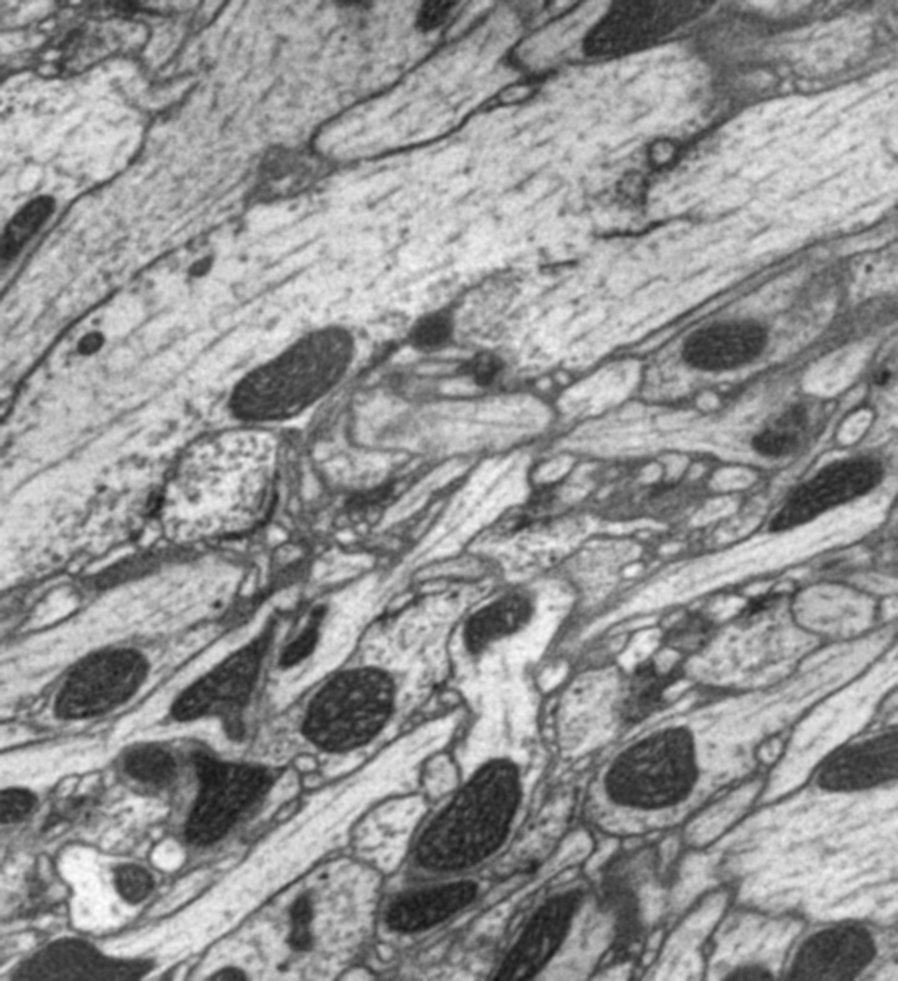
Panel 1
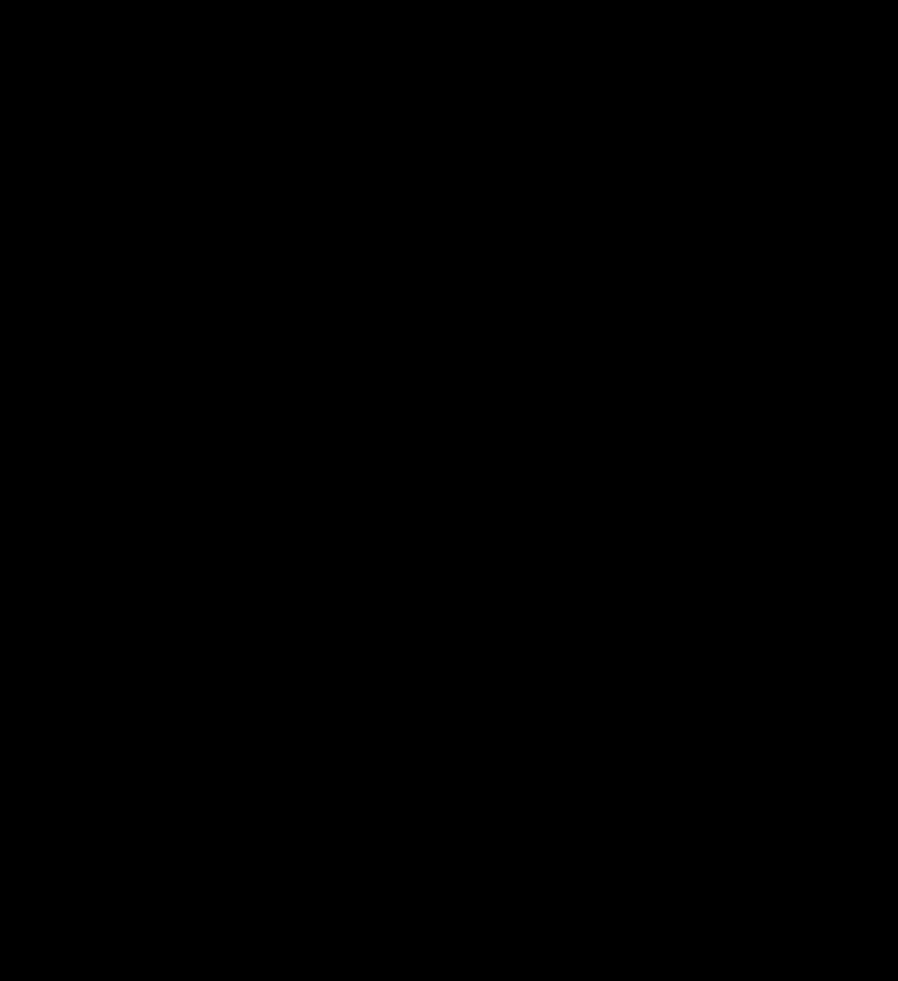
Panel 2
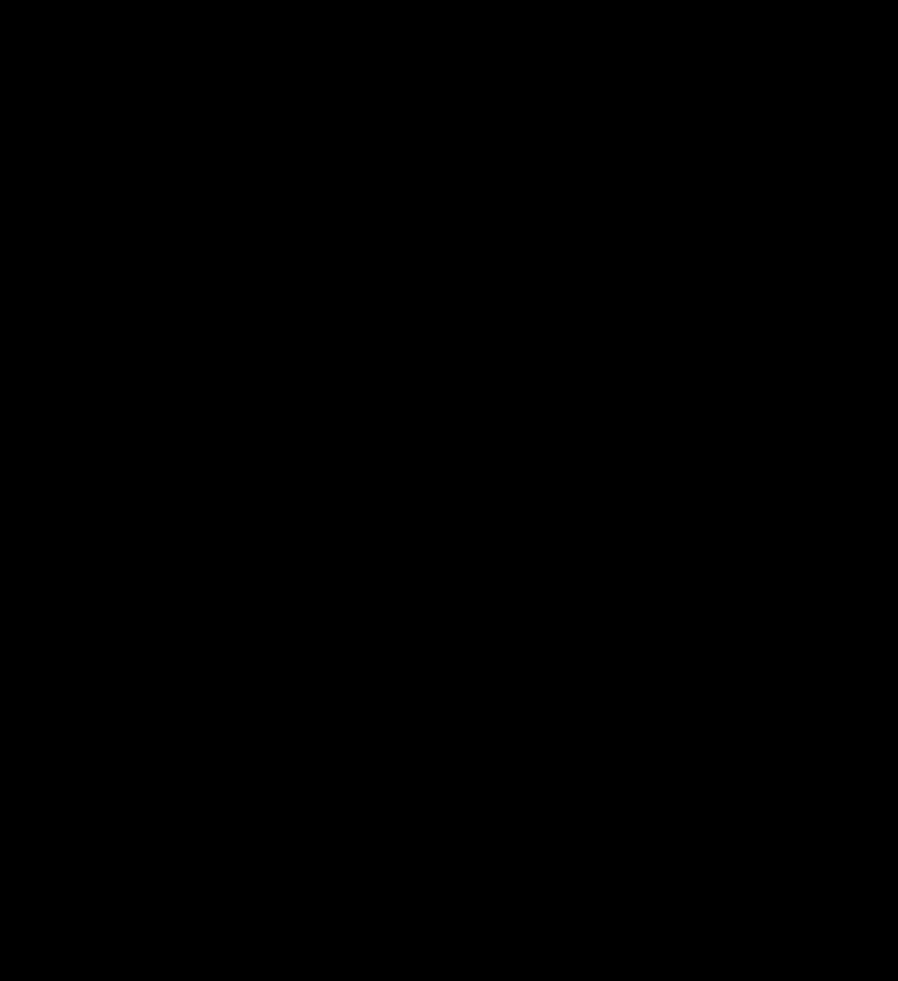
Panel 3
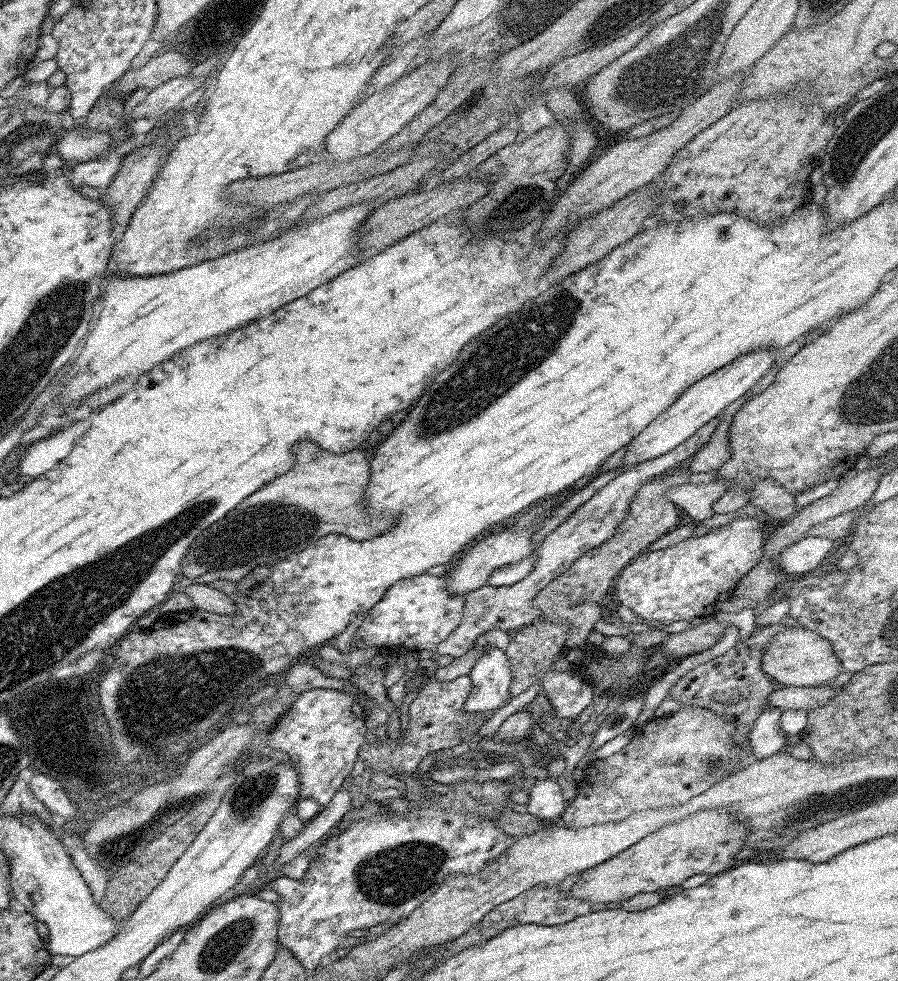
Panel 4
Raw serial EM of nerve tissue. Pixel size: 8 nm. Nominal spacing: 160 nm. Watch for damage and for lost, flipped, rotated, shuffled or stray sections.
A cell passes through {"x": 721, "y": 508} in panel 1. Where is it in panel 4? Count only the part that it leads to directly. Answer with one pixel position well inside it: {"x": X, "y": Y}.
{"x": 808, "y": 554}

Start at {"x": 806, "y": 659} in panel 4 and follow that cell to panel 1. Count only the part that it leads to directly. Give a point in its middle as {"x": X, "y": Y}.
{"x": 838, "y": 613}

